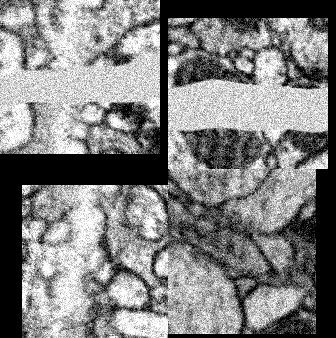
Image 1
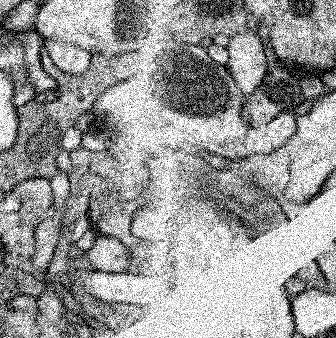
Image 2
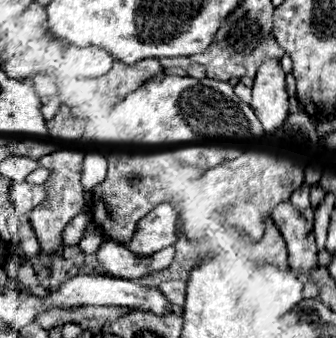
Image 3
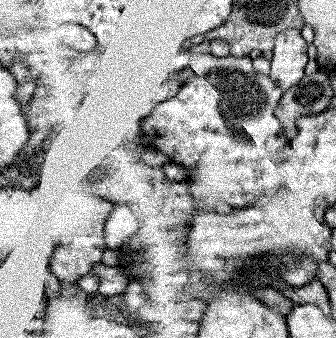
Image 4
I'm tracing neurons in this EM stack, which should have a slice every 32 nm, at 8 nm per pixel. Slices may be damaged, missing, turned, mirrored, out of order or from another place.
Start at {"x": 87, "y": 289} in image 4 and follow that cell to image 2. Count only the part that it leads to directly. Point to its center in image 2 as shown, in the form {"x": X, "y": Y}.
{"x": 81, "y": 226}

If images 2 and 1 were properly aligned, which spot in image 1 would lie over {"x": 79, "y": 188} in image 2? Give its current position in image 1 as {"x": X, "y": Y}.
{"x": 133, "y": 195}

